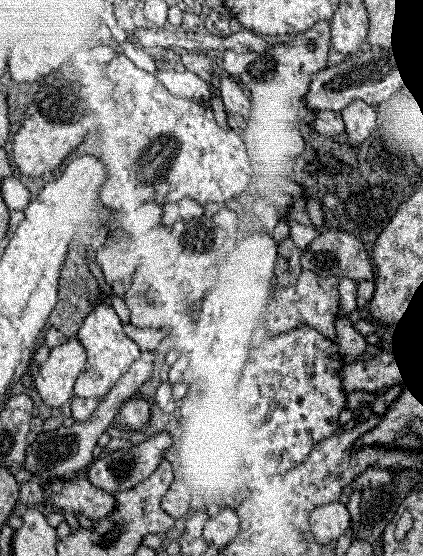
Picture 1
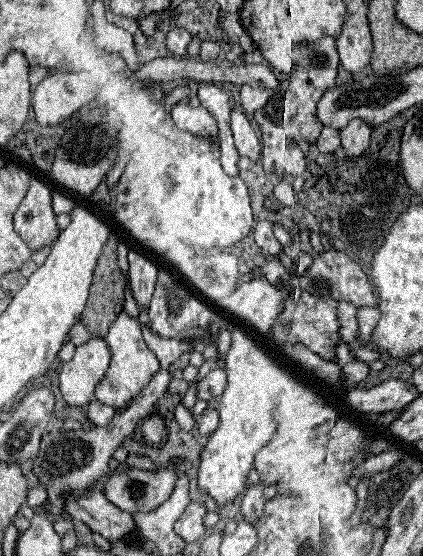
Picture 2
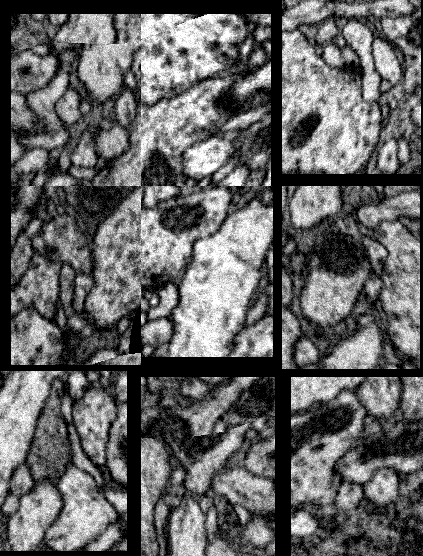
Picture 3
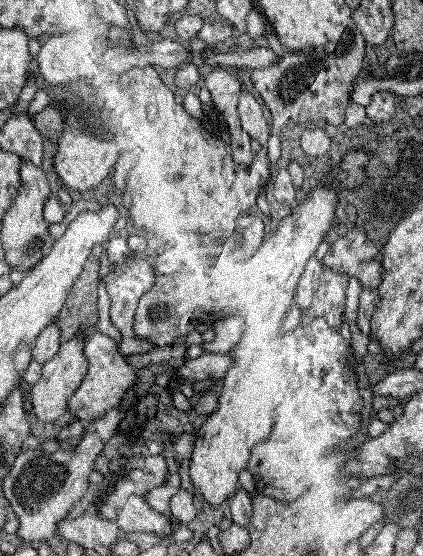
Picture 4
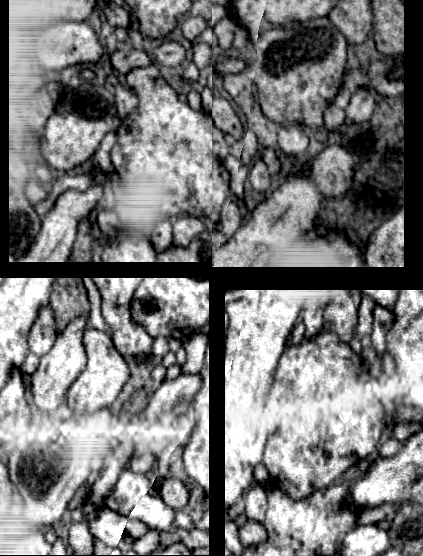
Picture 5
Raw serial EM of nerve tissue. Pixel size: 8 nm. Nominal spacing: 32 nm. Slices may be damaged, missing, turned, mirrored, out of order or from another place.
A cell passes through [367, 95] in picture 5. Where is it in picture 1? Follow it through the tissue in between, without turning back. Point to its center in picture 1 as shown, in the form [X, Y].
[360, 117]

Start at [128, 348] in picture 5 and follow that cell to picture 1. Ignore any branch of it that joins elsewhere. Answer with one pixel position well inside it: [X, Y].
[120, 255]

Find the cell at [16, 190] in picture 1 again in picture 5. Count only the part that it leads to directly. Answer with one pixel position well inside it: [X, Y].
[35, 192]

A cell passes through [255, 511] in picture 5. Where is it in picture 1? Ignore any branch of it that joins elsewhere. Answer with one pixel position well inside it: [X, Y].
[235, 492]

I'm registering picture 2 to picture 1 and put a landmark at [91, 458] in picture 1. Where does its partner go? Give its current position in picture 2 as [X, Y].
[105, 469]

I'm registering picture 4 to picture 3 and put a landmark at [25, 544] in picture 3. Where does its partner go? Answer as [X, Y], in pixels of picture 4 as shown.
[50, 415]

